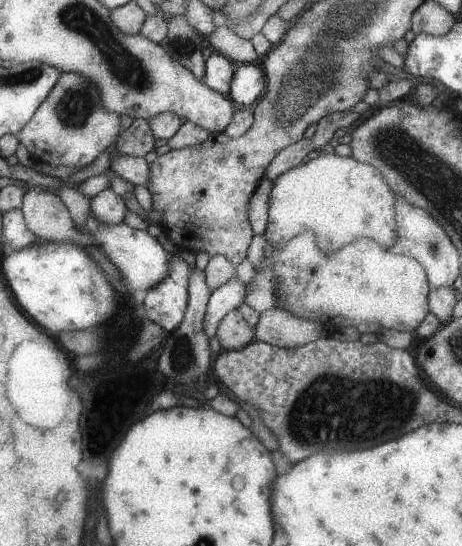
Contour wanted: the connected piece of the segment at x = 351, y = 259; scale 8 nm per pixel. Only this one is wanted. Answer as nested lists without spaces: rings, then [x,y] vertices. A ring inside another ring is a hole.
[[[305,230],[292,237],[285,246],[276,248],[270,257],[264,257],[255,271],[256,275],[249,284],[250,293],[244,301],[252,310],[262,314],[268,309],[280,308],[288,311],[293,317],[320,322],[328,327],[331,333],[338,334],[338,329],[342,326],[356,328],[360,323],[366,323],[378,325],[376,333],[380,329],[394,329],[414,334],[430,313],[427,298],[431,287],[427,271],[421,263],[409,256],[391,253],[390,249],[368,237],[360,237],[360,241],[344,245],[340,253],[328,257],[316,245],[315,234],[311,230]]]

